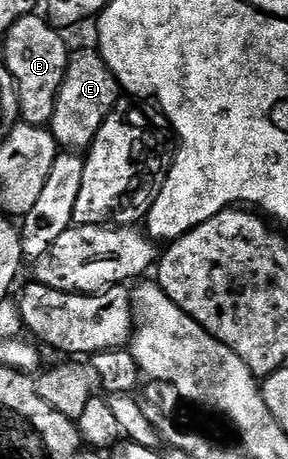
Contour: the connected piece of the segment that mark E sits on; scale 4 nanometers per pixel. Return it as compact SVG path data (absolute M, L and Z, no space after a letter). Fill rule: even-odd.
M75 50L68 61L68 69L64 73L64 81L58 90L54 112L48 124L48 130L54 135L59 148L85 152L94 142L96 133L100 133L100 125L104 125L108 113L118 103L119 98L120 88L116 77L102 60L99 51Z

